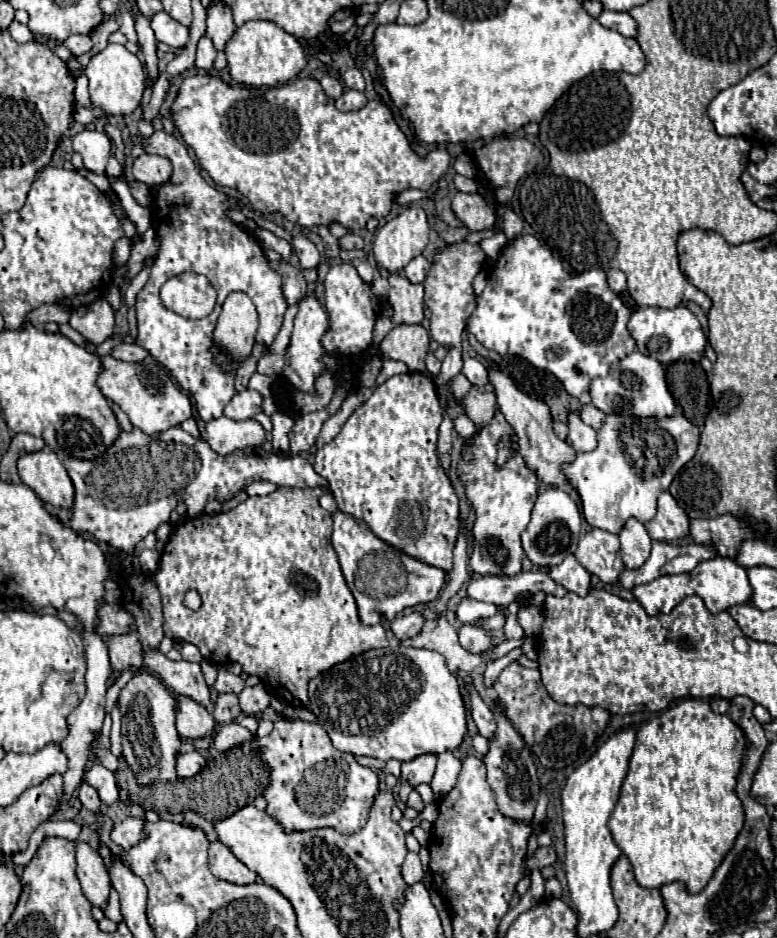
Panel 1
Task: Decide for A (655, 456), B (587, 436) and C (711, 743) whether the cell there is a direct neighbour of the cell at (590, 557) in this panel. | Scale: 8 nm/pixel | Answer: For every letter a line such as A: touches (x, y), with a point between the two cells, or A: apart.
A: touches (603, 529)
B: apart
C: apart

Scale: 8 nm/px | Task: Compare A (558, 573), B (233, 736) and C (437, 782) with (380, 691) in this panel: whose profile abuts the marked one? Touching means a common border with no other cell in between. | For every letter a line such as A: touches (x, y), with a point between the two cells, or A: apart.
A: apart
B: apart
C: touches (444, 751)

